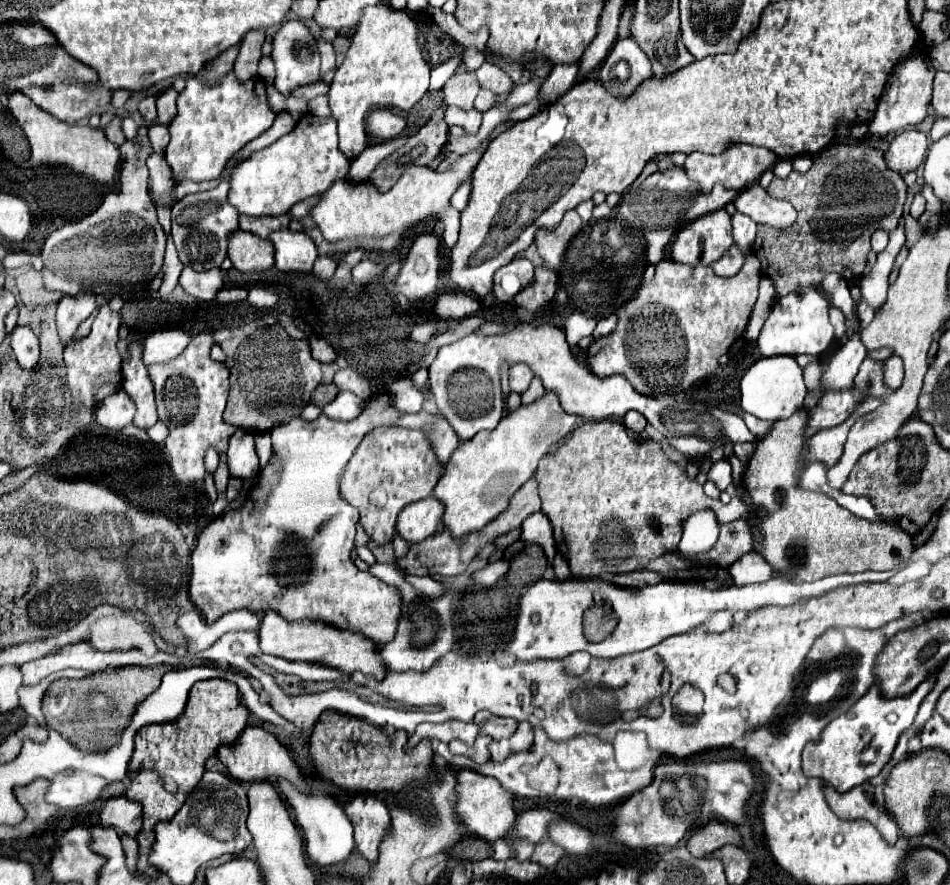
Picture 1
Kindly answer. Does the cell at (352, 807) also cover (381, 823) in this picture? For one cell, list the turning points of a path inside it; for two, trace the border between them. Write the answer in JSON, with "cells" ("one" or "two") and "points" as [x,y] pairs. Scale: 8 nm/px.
{"cells":"one","points":[[365,811]]}

